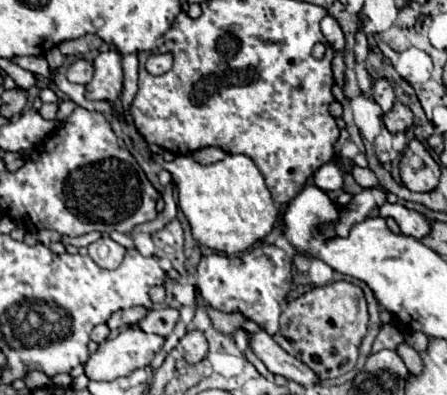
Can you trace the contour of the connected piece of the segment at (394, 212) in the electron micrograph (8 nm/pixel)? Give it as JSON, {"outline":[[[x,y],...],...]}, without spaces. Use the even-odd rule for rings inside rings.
{"outline":[[[385,203],[381,207],[381,217],[393,217],[399,223],[401,233],[403,235],[411,235],[415,239],[423,239],[431,231],[431,221],[427,217],[423,217],[421,213],[411,211],[407,207],[399,205],[399,203],[397,205]]]}

